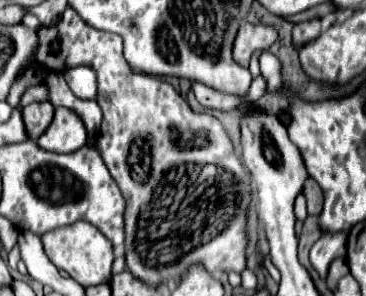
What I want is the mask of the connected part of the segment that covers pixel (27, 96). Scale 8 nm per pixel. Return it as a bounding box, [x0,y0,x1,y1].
[20,84,48,106]

